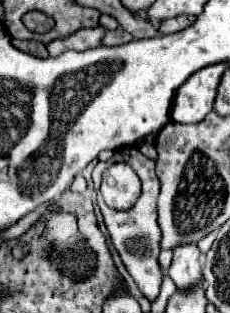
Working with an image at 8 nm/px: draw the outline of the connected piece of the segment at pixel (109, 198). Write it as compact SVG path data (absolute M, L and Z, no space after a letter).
M124 162L112 164L104 176L100 192L104 202L114 210L128 210L130 208L130 194L140 194L140 178L124 166Z

